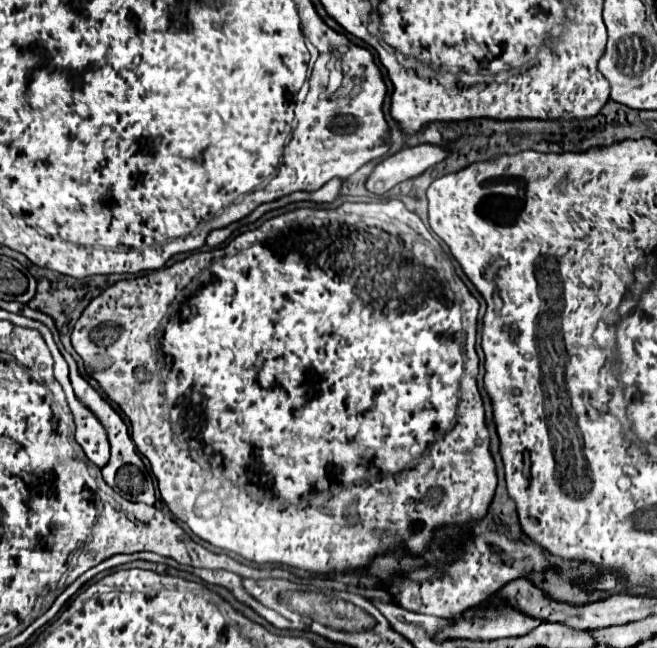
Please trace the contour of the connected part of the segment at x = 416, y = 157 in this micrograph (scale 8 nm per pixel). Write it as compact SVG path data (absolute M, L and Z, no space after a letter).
M414 146L414 148L402 148L400 152L384 158L376 168L374 172L368 176L366 180L366 190L372 192L372 194L384 194L388 192L390 188L394 188L396 184L404 182L404 180L410 180L414 176L420 176L424 170L432 168L434 164L442 162L444 160L444 150L436 150L436 146Z

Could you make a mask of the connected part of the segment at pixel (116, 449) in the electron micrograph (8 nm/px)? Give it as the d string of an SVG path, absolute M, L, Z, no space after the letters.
M72 366L72 372L70 372L70 380L72 380L72 388L76 392L76 396L100 418L100 422L104 424L104 428L108 430L108 440L110 440L110 446L112 446L112 456L110 456L110 462L102 468L102 476L106 480L106 484L110 488L114 488L122 498L130 500L130 502L144 502L144 504L154 504L154 488L152 484L146 482L144 474L146 474L146 468L144 468L144 462L136 450L136 444L132 442L130 434L128 434L128 426L124 424L122 416L100 396L98 390L94 390L80 374L78 370L74 370Z

